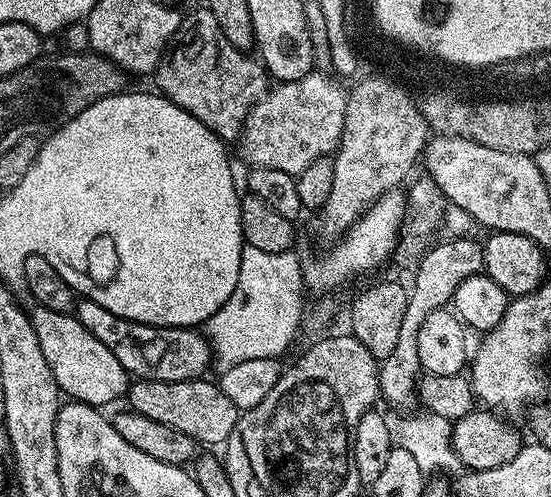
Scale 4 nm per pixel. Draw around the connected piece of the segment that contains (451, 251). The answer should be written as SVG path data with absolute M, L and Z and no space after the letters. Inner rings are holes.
M446 236L443 242L435 241L417 259L418 267L414 270L414 283L409 283L408 286L400 333L395 346L392 347L392 353L381 359L378 367L378 392L384 402L386 398L387 407L406 412L411 409L410 405L415 405L416 387L422 370L420 351L416 348L416 336L420 332L420 324L424 324L424 316L428 316L428 312L433 310L449 307L454 301L458 285L468 276L483 273L482 242L473 242L472 239L470 236Z

